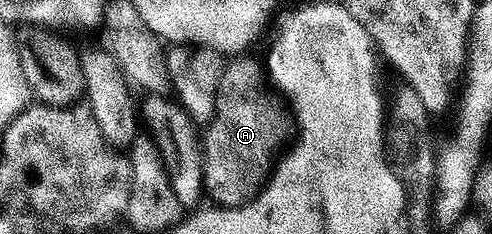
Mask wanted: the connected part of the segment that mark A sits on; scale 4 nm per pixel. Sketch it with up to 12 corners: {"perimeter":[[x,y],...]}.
{"perimeter":[[225,62],[202,131],[204,195],[243,207],[280,127],[255,65]]}

